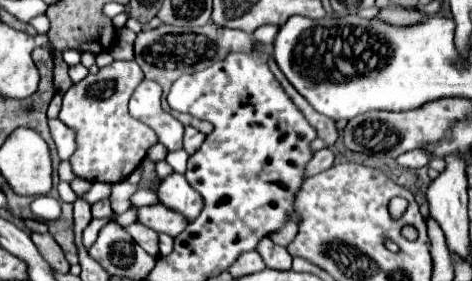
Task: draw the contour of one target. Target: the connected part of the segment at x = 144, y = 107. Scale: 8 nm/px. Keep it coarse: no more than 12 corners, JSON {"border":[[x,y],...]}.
{"border":[[144,79],[130,115],[152,127],[168,151],[182,149],[184,125],[162,109],[162,89]]}

